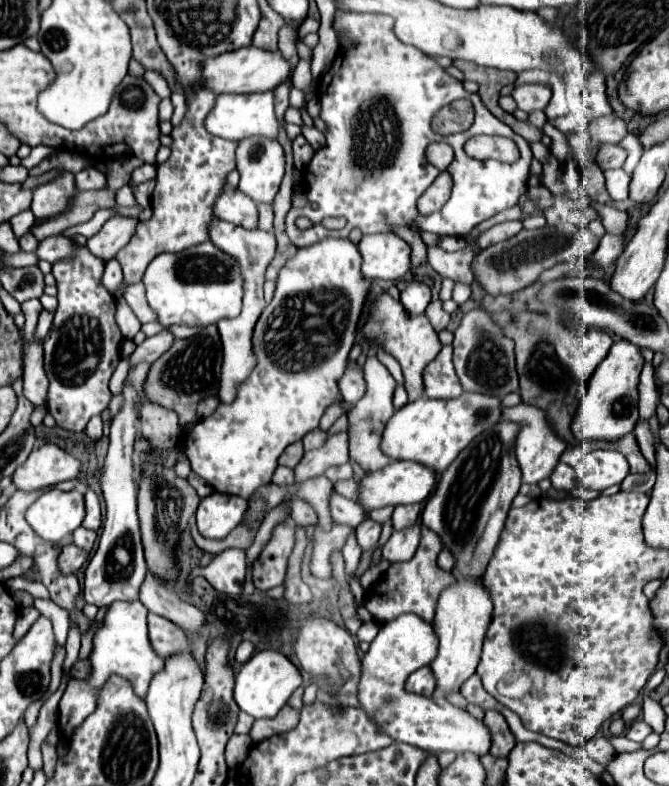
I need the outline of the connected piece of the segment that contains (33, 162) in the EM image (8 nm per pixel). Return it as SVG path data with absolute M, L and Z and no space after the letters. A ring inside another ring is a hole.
M35 146L35 148L31 148L31 154L21 160L21 166L33 168L33 166L37 166L45 156L49 156L51 152L53 152L53 148L49 148L49 146Z

